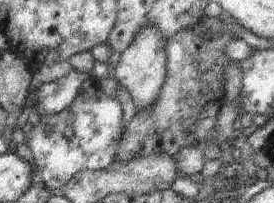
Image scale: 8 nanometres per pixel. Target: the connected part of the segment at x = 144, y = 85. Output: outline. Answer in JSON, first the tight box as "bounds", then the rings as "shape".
{"bounds":[114,25,166,111],"shape":[[[148,25],[146,29],[140,29],[136,33],[134,41],[130,43],[130,46],[120,55],[120,59],[118,59],[118,63],[114,69],[114,78],[122,87],[130,92],[132,101],[134,101],[137,109],[136,111],[148,109],[156,101],[158,91],[166,83],[166,43],[166,37],[162,37],[162,33],[156,27]]]}

